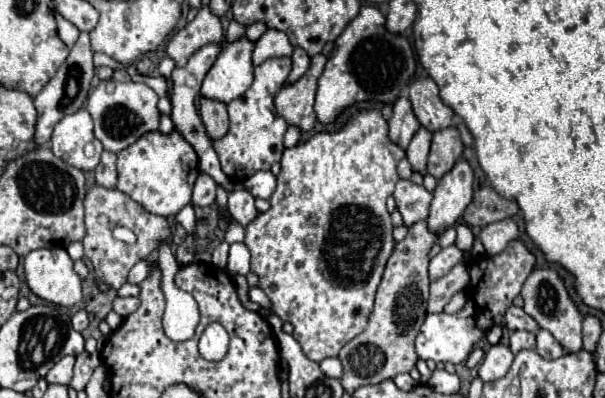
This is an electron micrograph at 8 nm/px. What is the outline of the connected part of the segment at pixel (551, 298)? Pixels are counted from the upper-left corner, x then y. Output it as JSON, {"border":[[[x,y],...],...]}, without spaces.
{"border":[[[542,268],[542,270],[534,270],[524,286],[522,286],[522,298],[524,298],[524,312],[534,318],[538,322],[540,328],[548,330],[568,352],[578,352],[582,348],[582,316],[576,310],[574,302],[570,300],[562,278],[558,276],[558,272],[550,270],[550,268]]]}

